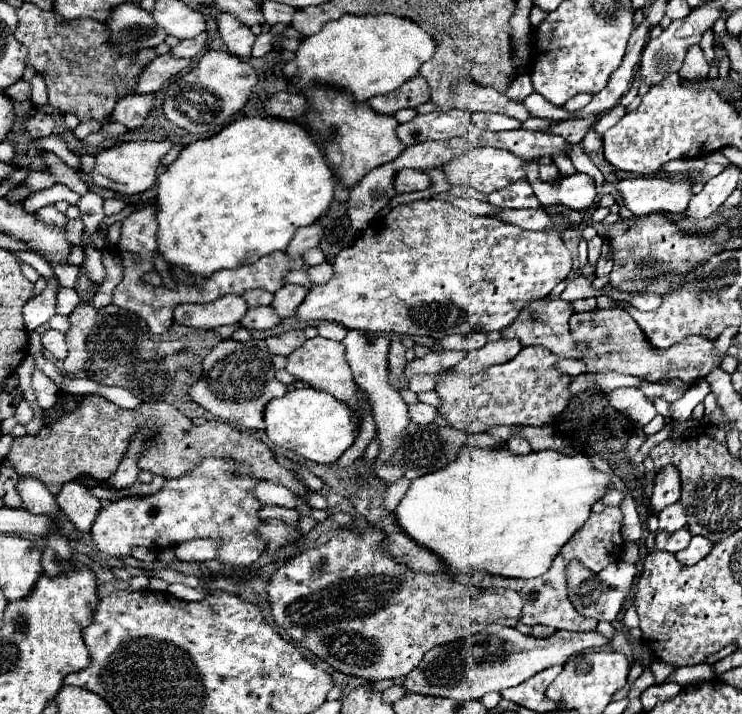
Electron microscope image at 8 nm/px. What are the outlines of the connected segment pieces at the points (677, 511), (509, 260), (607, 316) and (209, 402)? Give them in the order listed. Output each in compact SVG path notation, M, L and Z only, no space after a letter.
M674 503L672 507L666 507L664 511L658 513L660 521L658 521L658 531L678 531L682 527L686 527L686 519L684 519L684 507L682 503Z
M420 199L412 201L408 205L392 209L386 217L376 217L368 229L362 233L362 237L342 249L336 259L334 259L334 275L326 285L316 285L304 299L304 303L296 309L294 319L296 321L336 321L342 323L348 329L366 329L366 331L392 331L400 335L428 335L428 337L444 337L452 333L470 333L470 331L480 331L480 333L490 333L490 331L500 331L508 327L508 323L514 321L516 311L520 311L522 303L528 299L542 299L546 297L560 281L564 281L572 269L572 255L566 251L566 245L562 241L562 235L568 231L568 217L566 215L552 215L552 227L544 231L526 231L520 227L512 227L508 223L492 223L490 217L478 217L462 211L460 207L454 207L450 201L442 199Z
M620 307L596 309L586 313L586 355L582 361L590 375L606 375L606 373L626 373L634 377L642 377L646 381L662 383L680 379L684 383L698 381L706 377L714 367L720 365L722 357L714 355L712 341L706 337L688 337L668 349L656 349L648 343L640 325L630 317L628 311Z
M224 339L202 361L202 377L188 389L190 399L210 411L214 417L226 423L238 425L240 429L264 429L262 411L266 403L274 397L286 393L286 385L276 381L272 355L260 349L254 341L234 341Z

